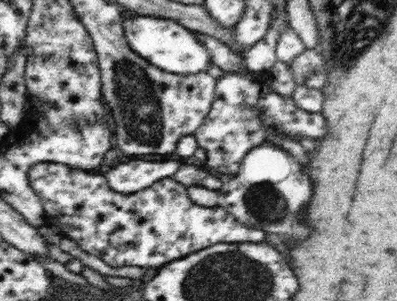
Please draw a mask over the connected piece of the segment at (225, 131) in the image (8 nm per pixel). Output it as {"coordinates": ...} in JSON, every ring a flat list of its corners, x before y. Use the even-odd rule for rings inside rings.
{"coordinates":[[248,71,246,74,224,72,224,76,215,82,214,98,210,110,203,123,194,132,198,146,203,148,207,154,204,161,210,170,216,170,220,174,236,175,246,154,252,148,266,144,267,140,272,140,274,136,292,138,296,142,300,138,311,138,316,142,328,134,328,123,321,111,308,112,298,107,292,97,284,97,284,95,274,92,268,82,266,84,262,82,262,86,250,86,254,82,256,82,256,78,252,71]]}

